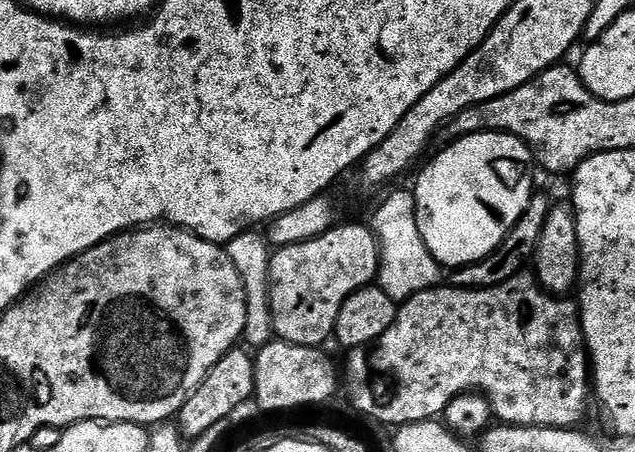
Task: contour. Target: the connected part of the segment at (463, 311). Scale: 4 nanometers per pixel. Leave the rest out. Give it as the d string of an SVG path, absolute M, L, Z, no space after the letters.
M520 273L515 275L509 281L505 281L501 285L496 287L490 287L489 289L472 289L469 287L453 287L450 285L440 285L438 287L431 287L427 291L422 291L417 293L412 297L412 299L406 299L402 305L395 312L395 320L393 325L389 325L389 329L385 329L385 333L381 337L377 337L375 343L371 343L367 347L352 347L346 352L347 355L347 371L345 367L345 391L351 394L351 403L360 411L363 415L368 415L371 419L376 419L379 423L388 423L391 429L398 429L409 425L410 423L426 423L428 421L435 421L442 416L443 411L449 405L449 401L453 401L453 397L458 395L465 395L468 393L478 393L486 397L491 406L494 418L498 420L499 423L512 423L513 425L521 425L522 427L528 427L529 425L541 425L542 427L574 427L578 428L579 423L587 415L587 402L590 404L593 399L593 372L591 369L591 361L587 353L587 343L583 340L583 320L579 313L578 302L571 297L556 297L550 295L549 292L539 284L539 280L535 278L534 274L531 273Z

